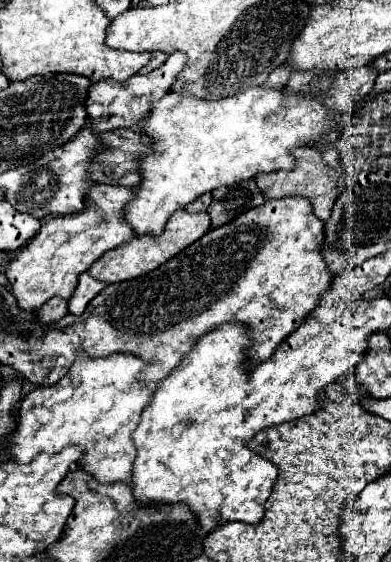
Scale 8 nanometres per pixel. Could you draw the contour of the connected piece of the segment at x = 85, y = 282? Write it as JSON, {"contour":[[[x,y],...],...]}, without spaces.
{"contour":[[[83,273],[83,275],[79,277],[79,285],[77,285],[73,297],[69,299],[69,313],[71,313],[71,315],[81,315],[83,309],[87,307],[87,303],[89,303],[95,295],[99,295],[99,291],[101,291],[103,287],[105,287],[105,283],[95,281],[95,279],[91,279],[91,275]]]}

